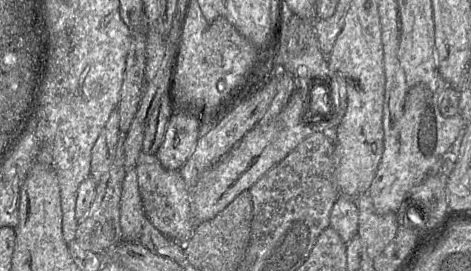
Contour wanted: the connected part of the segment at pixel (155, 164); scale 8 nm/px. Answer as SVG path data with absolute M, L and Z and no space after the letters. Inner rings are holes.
M140 153L135 170L145 216L162 234L181 244L192 236L194 225L190 211L190 190L179 170L164 168L155 154Z

